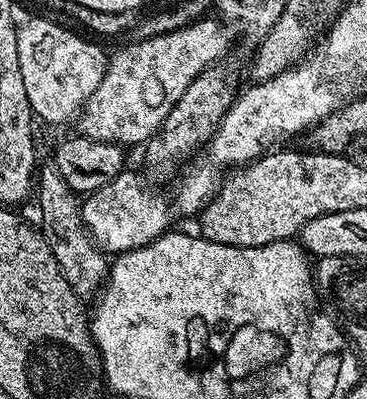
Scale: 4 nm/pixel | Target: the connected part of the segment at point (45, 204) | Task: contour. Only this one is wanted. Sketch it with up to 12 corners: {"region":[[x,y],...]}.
{"region":[[53,167],[36,177],[40,232],[68,287],[93,298],[108,257],[79,194]]}

